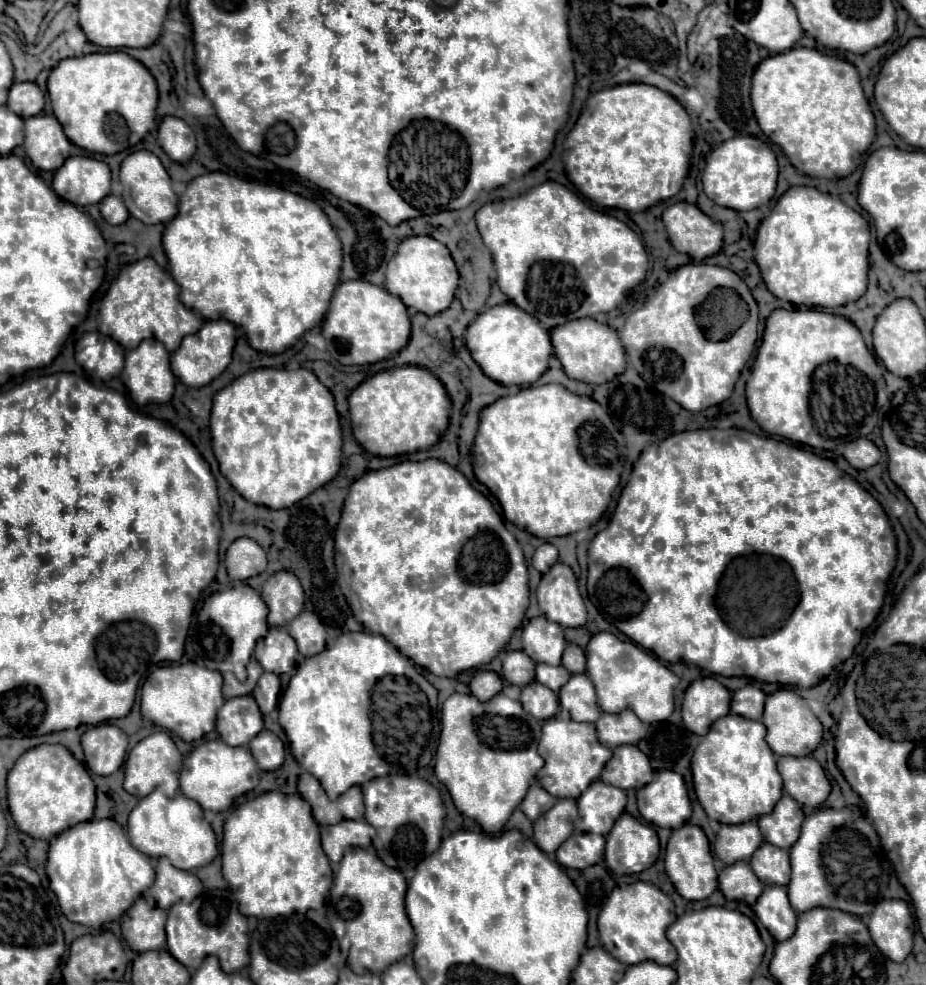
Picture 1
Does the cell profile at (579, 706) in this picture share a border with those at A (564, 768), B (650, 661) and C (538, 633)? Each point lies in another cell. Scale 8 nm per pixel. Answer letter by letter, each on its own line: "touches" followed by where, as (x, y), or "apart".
A: touches (577, 721)
B: touches (595, 691)
C: apart

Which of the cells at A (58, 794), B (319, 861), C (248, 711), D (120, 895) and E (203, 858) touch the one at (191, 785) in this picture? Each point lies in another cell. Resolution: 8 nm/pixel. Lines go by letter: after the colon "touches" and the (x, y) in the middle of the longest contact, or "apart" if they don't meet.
A: apart
B: touches (231, 807)
C: touches (231, 745)
D: apart
E: touches (194, 801)

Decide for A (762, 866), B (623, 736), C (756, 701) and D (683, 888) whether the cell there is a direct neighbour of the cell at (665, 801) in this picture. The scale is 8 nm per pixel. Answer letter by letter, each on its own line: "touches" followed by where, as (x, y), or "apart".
A: apart
B: apart
C: apart
D: touches (680, 826)

